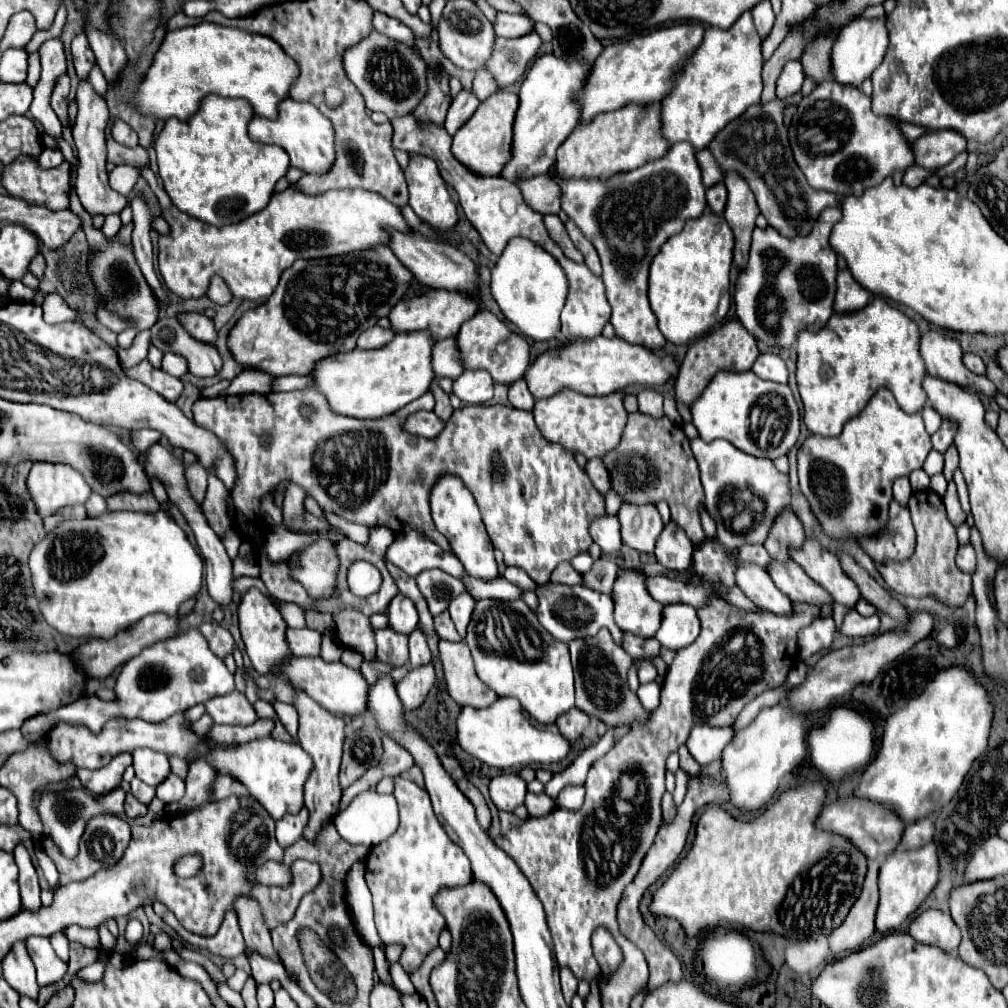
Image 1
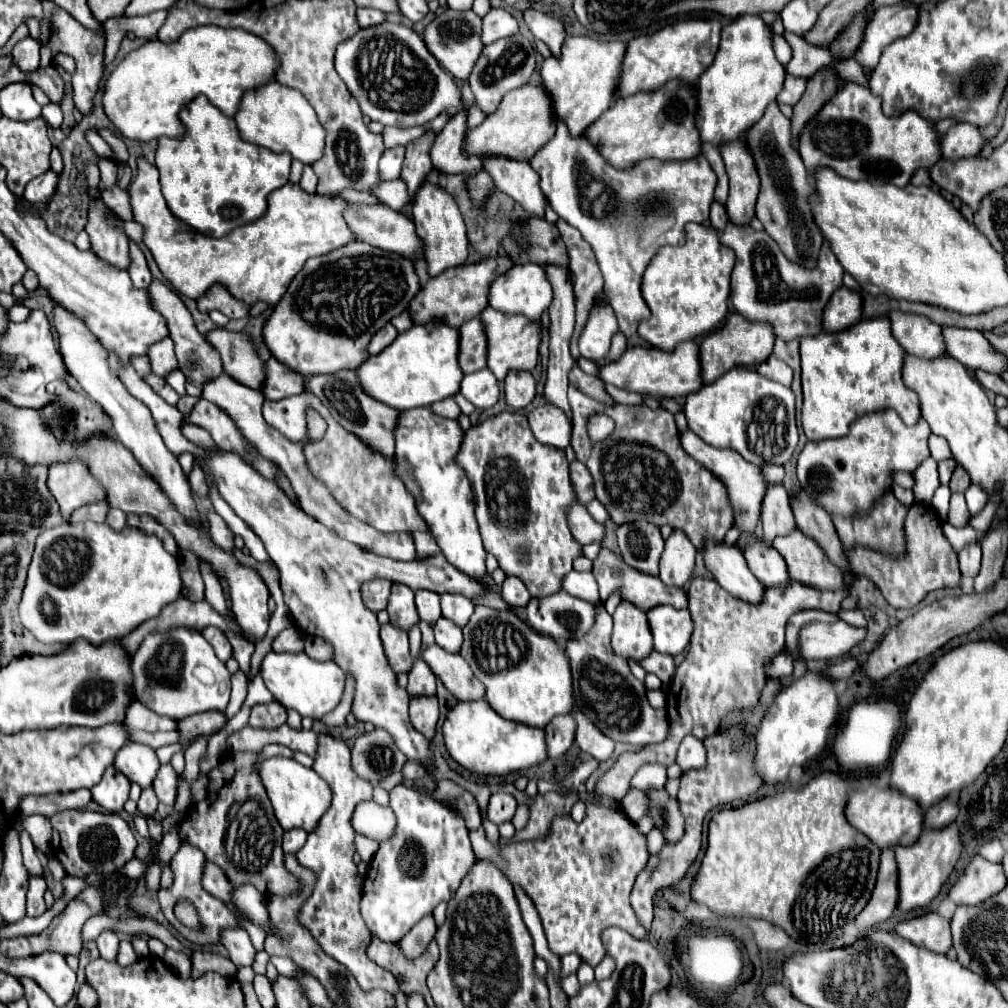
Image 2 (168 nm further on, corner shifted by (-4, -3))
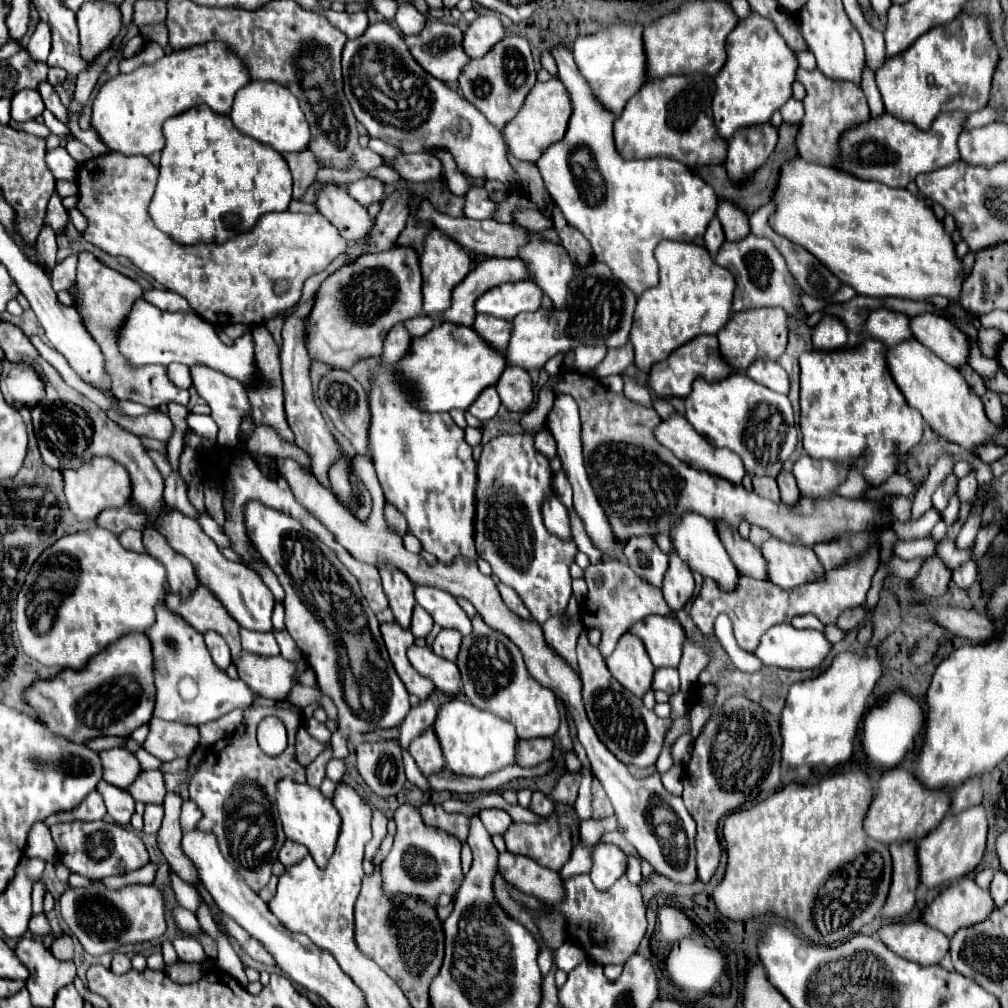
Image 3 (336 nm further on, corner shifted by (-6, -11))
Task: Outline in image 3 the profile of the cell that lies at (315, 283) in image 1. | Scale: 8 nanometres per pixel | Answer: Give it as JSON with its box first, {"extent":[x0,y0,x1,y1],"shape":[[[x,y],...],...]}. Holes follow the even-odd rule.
{"extent":[306,247,422,369],"shape":[[[392,247],[392,251],[366,253],[338,271],[328,275],[314,295],[314,311],[306,317],[306,349],[312,361],[320,361],[330,369],[350,369],[362,359],[378,357],[382,353],[384,335],[406,319],[422,313],[420,297],[420,265],[418,255],[410,247]]]}

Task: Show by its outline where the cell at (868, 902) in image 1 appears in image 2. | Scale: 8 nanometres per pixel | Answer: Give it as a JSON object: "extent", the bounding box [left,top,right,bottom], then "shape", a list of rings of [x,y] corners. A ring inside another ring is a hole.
{"extent":[856,847,898,931],"shape":[[[888,847],[882,849],[876,891],[872,893],[868,907],[864,907],[864,911],[860,913],[860,919],[856,919],[856,927],[860,931],[866,931],[892,917],[896,909],[898,909],[898,867],[894,859],[894,849]]]}

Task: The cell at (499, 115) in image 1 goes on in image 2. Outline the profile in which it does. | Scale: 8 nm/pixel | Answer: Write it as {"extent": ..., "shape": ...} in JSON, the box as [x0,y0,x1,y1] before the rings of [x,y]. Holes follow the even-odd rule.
{"extent":[466,85,556,161],"shape":[[[522,85],[514,91],[510,91],[502,99],[496,113],[488,115],[482,121],[482,125],[478,125],[476,129],[470,131],[470,135],[466,139],[466,149],[470,155],[476,155],[476,157],[498,153],[498,155],[504,155],[510,159],[530,161],[530,157],[534,157],[534,153],[548,139],[552,139],[554,131],[556,131],[556,113],[554,113],[548,91],[542,85],[538,85],[538,87]]]}

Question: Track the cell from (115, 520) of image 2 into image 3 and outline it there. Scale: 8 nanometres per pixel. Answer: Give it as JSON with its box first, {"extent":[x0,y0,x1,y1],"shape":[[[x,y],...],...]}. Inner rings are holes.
{"extent":[118,529,144,551],"shape":[[[126,529],[126,531],[122,531],[122,535],[118,535],[118,541],[120,541],[126,549],[130,549],[130,551],[144,551],[142,533],[140,533],[140,531]]]}

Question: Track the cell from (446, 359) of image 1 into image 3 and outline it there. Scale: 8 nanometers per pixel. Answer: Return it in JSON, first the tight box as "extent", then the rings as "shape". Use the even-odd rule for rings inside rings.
{"extent":[474,315,510,351],"shape":[[[476,315],[474,331],[496,351],[504,351],[510,339],[510,321],[492,315]]]}

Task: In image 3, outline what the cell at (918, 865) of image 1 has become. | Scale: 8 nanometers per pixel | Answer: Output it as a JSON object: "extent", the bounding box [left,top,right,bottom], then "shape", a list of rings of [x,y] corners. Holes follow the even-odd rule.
{"extent":[916,805,988,887],"shape":[[[982,805],[966,809],[960,815],[946,815],[946,819],[942,819],[942,823],[934,831],[930,831],[930,835],[920,839],[916,845],[916,865],[920,885],[936,887],[972,873],[976,865],[982,861],[986,849],[986,833],[988,821]]]}

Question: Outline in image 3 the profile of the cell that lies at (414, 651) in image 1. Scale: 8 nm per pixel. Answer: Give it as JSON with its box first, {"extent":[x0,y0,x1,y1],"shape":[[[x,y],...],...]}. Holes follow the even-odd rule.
{"extent":[400,697,438,747],"shape":[[[432,697],[424,699],[416,707],[412,707],[408,717],[404,719],[404,723],[400,727],[400,743],[402,743],[402,747],[408,747],[414,737],[418,737],[424,729],[428,729],[434,723],[436,713],[438,713],[438,709],[436,709]]]}

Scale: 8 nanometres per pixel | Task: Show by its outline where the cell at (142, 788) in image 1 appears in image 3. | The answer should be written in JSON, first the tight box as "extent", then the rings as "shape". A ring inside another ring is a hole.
{"extent":[144,805,164,833],"shape":[[[146,805],[144,811],[144,833],[158,833],[160,825],[162,825],[162,817],[164,817],[164,809],[162,805]]]}

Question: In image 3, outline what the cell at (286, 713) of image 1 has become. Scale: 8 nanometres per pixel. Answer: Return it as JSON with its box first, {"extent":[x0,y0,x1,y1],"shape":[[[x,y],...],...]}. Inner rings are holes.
{"extent":[305,717,332,743],"shape":[[[312,717],[306,719],[305,728],[312,737],[322,743],[326,743],[331,739],[332,733],[327,726]]]}

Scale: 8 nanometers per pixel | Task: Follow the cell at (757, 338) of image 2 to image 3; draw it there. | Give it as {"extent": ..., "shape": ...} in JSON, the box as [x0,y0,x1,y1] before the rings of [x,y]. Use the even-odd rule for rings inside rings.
{"extent":[718,309,788,371],"shape":[[[750,309],[742,313],[734,313],[728,323],[718,331],[720,353],[724,361],[734,371],[746,371],[750,363],[758,357],[768,357],[772,361],[780,359],[788,341],[788,319],[782,309]]]}

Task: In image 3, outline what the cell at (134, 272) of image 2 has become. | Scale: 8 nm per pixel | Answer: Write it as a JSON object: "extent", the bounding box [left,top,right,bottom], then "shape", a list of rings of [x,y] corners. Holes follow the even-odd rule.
{"extent":[144,289,192,311],"shape":[[[146,289],[144,299],[152,305],[156,305],[162,311],[192,311],[186,299],[172,291],[160,291],[160,289]]]}

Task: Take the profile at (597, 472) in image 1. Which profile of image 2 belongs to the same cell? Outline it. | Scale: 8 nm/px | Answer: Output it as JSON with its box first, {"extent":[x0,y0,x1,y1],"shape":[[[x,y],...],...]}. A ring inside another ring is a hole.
{"extent":[570,461,596,505],"shape":[[[580,461],[570,463],[570,483],[574,487],[574,495],[576,495],[578,503],[586,505],[596,499],[594,487],[592,487],[592,477],[588,475],[588,469],[584,467],[584,463],[580,463]]]}

